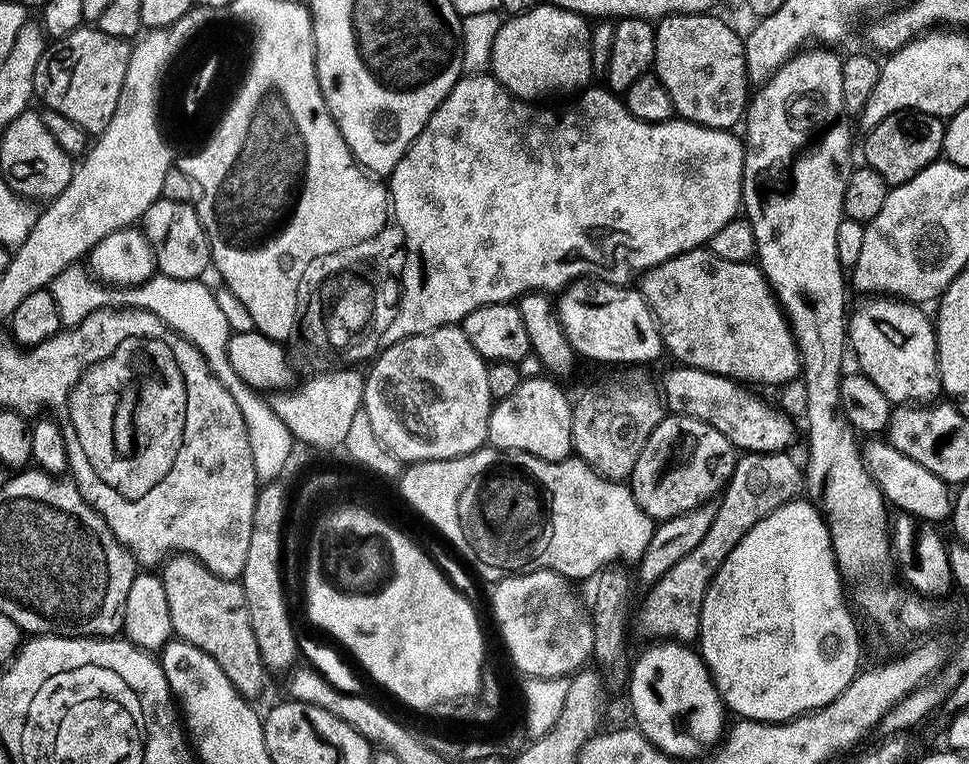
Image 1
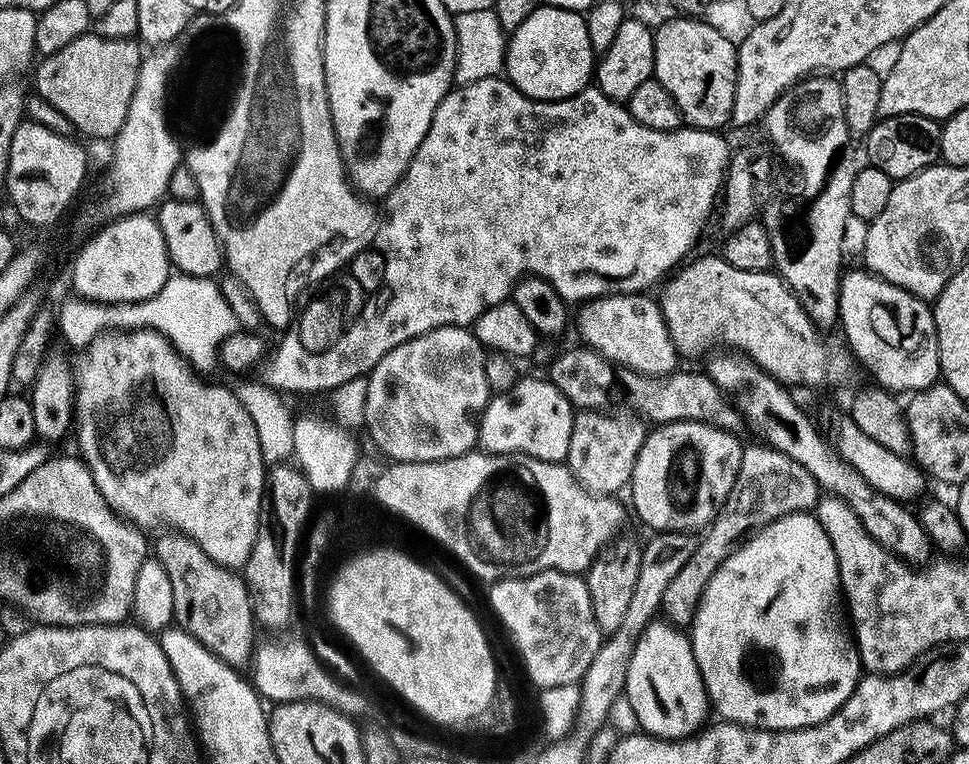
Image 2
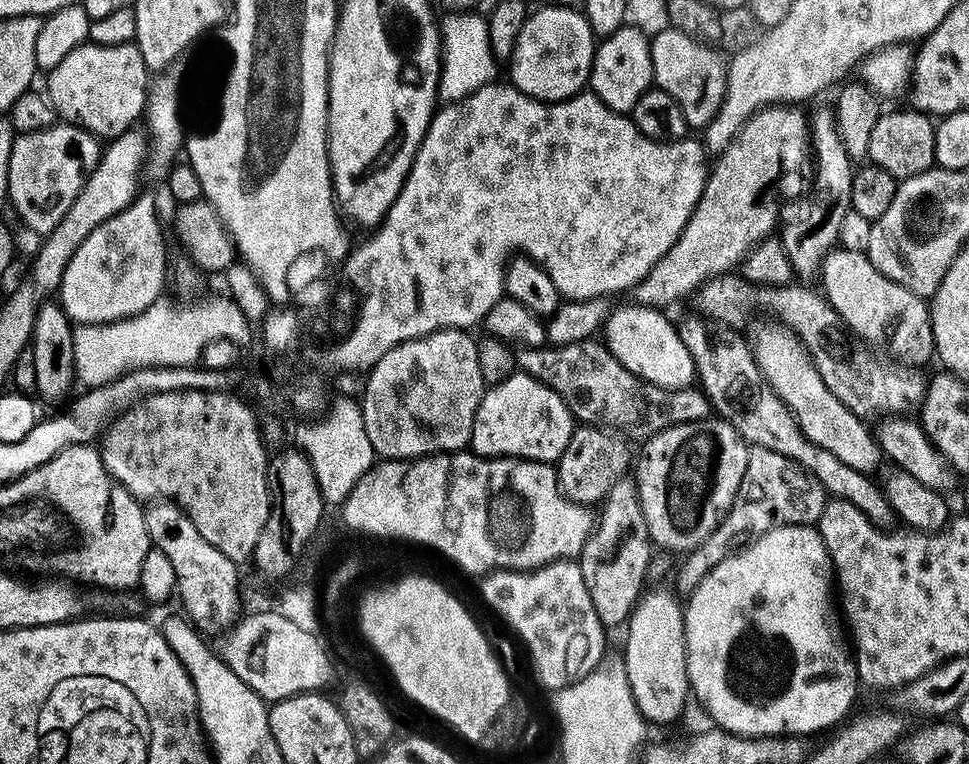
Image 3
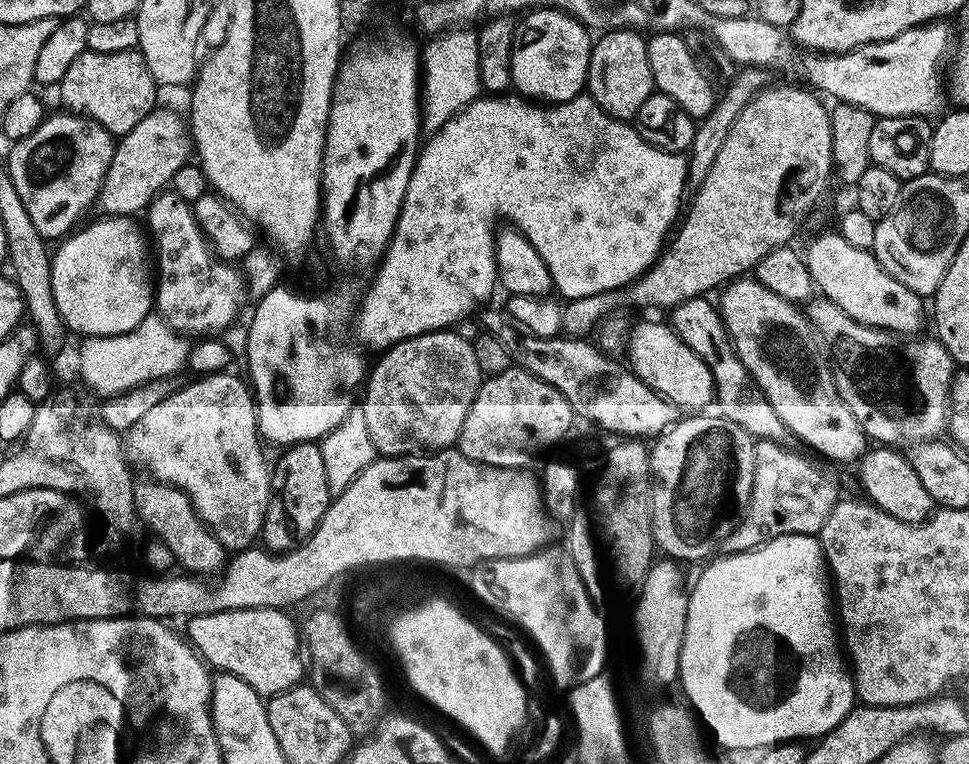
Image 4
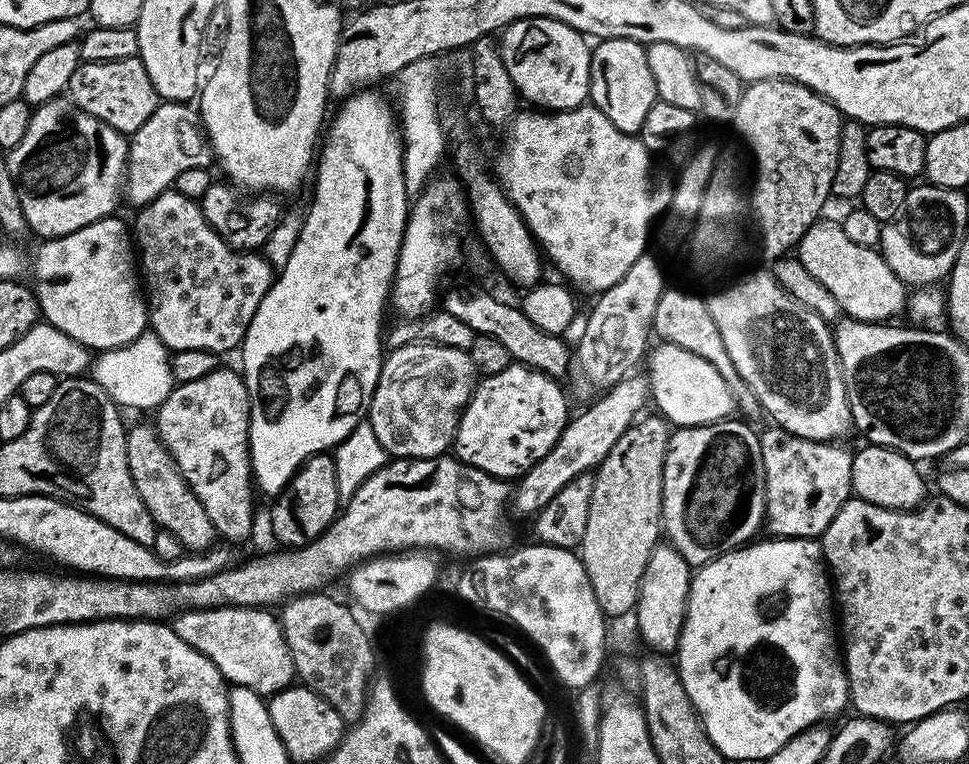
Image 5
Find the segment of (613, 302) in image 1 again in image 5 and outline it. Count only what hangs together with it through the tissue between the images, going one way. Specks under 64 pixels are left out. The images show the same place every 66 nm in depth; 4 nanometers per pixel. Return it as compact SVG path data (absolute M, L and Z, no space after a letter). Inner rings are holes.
M667 342L657 343L657 348L653 347L646 356L646 379L650 389L650 400L657 404L659 415L668 421L669 425L676 428L693 428L703 424L717 424L720 420L729 419L734 412L734 401L722 374L706 362L706 358L698 358L698 354L690 354L690 350L682 350L682 346L674 346Z

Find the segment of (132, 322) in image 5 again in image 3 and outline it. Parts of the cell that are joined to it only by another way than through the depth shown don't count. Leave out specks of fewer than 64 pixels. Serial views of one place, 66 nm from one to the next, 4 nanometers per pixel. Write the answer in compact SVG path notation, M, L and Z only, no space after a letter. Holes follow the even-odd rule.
M141 191L130 207L102 222L87 236L82 246L78 246L74 258L70 258L70 266L66 266L66 274L58 289L58 303L69 320L77 325L109 324L124 320L127 316L136 316L163 297L164 286L168 283L168 265L166 244L155 212L155 196Z

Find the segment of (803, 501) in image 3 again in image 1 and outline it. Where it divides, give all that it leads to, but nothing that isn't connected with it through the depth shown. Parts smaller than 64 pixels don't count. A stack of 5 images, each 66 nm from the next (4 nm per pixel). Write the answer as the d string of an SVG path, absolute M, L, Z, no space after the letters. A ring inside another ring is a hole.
M746 452L736 461L736 468L719 497L717 514L702 542L671 566L653 583L640 604L640 628L660 642L692 642L700 635L702 606L713 578L722 562L742 542L742 538L778 506L797 499L802 492L802 468L783 452Z

